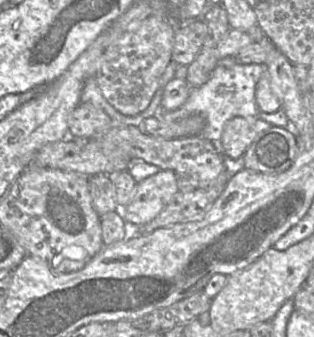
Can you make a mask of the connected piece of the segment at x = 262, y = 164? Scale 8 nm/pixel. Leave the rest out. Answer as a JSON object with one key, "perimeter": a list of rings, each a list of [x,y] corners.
{"perimeter":[[[272,126],[257,135],[244,154],[246,169],[264,174],[288,170],[298,156],[296,135],[285,128]]]}

